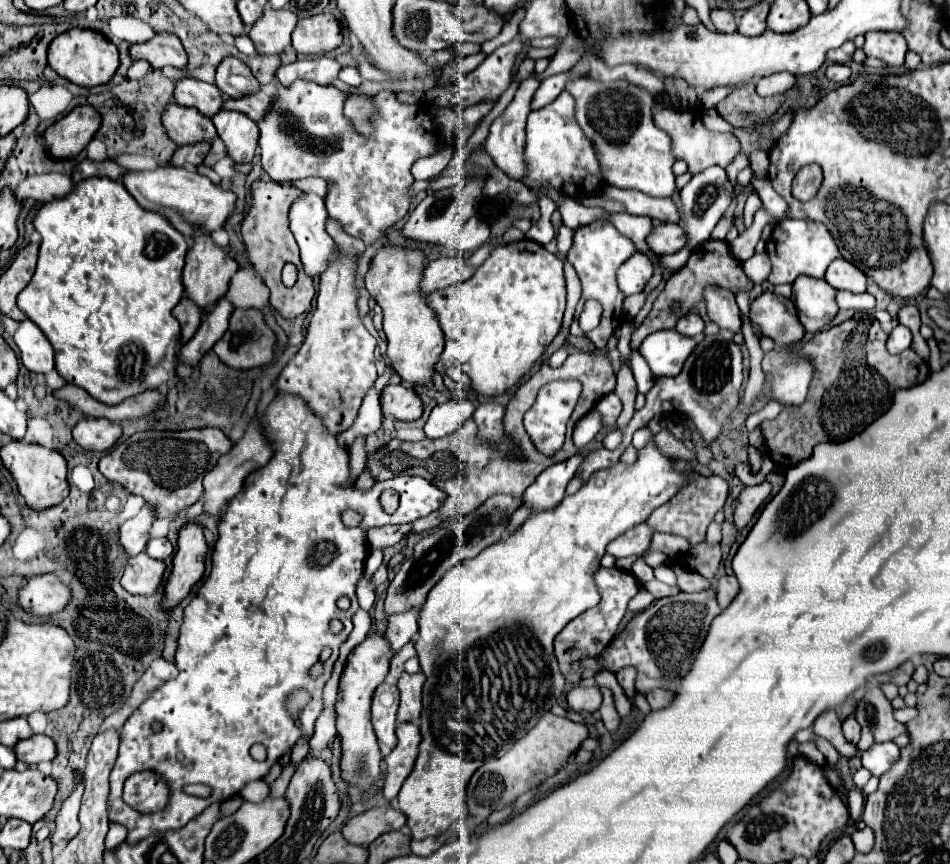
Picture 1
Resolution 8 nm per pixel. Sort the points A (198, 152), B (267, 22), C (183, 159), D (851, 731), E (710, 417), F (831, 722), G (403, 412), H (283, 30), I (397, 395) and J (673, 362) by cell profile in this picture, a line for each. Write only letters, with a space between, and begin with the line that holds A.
A C
B H
D
E
F
G I
J

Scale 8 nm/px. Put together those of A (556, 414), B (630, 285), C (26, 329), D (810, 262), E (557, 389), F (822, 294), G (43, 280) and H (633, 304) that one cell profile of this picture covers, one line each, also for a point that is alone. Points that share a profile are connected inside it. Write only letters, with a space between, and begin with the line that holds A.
A E
B
C
D
F
G
H

